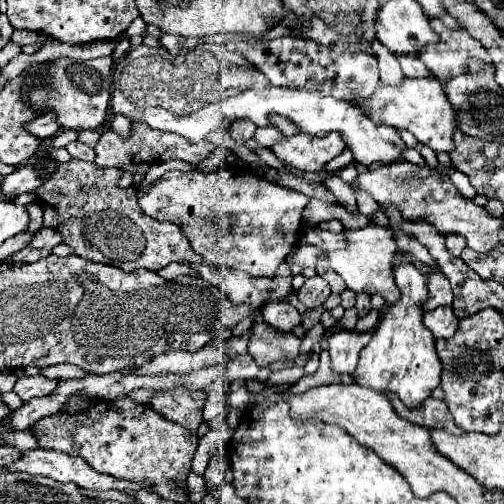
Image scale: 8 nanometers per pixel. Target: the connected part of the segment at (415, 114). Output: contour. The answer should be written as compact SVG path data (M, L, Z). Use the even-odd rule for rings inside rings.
M404 77L400 85L380 85L372 97L358 101L360 109L372 117L378 125L390 125L396 129L410 131L420 143L428 145L434 151L452 151L452 131L456 129L456 117L454 109L446 99L444 85L438 79L426 77L426 79L414 79Z

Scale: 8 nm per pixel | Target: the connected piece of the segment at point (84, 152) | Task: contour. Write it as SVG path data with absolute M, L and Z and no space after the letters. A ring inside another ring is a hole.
M72 141L66 145L66 151L76 157L76 159L84 159L84 161L94 161L94 149L80 143L80 141Z

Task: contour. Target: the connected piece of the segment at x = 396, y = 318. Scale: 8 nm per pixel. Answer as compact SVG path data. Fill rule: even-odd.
M402 253L394 255L392 273L402 296L382 315L370 343L360 353L360 361L352 377L364 387L396 393L406 407L418 407L426 397L430 397L430 391L440 385L442 371L442 363L434 349L434 337L422 325L424 311L420 301L428 299L428 277L410 261L406 261Z

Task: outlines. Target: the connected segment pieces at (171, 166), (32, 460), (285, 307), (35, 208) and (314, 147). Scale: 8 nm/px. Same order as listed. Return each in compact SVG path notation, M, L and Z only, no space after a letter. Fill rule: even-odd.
M172 160L162 163L156 163L154 165L151 165L149 171L146 173L142 182L138 186L136 186L136 189L137 191L140 191L143 187L159 179L162 175L164 175L164 173L168 171L179 170L182 172L186 172L186 171L192 171L195 168L196 168L195 165L180 160Z
M30 449L20 455L20 459L12 461L8 471L24 471L32 475L46 475L60 483L76 483L90 491L106 491L106 489L142 489L146 483L132 483L114 479L112 475L96 473L84 459L70 457L62 451L48 449Z
M270 301L262 309L264 321L268 321L270 327L276 331L292 331L296 325L300 325L300 313L296 307L292 307L288 301Z
M28 203L26 209L28 209L28 215L30 215L30 225L28 225L26 231L42 229L42 207L40 207L40 203Z
M332 132L323 138L298 133L294 137L284 137L276 141L270 149L290 169L320 171L324 163L340 155L344 147L346 143L341 135Z

